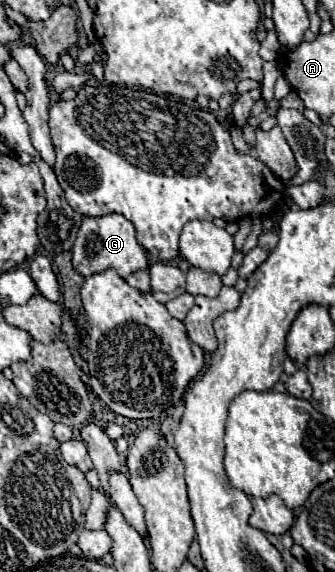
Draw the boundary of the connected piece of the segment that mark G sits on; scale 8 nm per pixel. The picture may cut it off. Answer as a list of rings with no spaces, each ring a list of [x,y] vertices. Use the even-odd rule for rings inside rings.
[[[106,214],[106,216],[84,216],[82,226],[78,230],[74,248],[72,248],[72,264],[82,276],[90,276],[96,272],[104,272],[106,268],[118,270],[122,278],[130,276],[132,272],[148,268],[146,252],[136,240],[136,230],[130,220],[126,220],[122,214]]]

